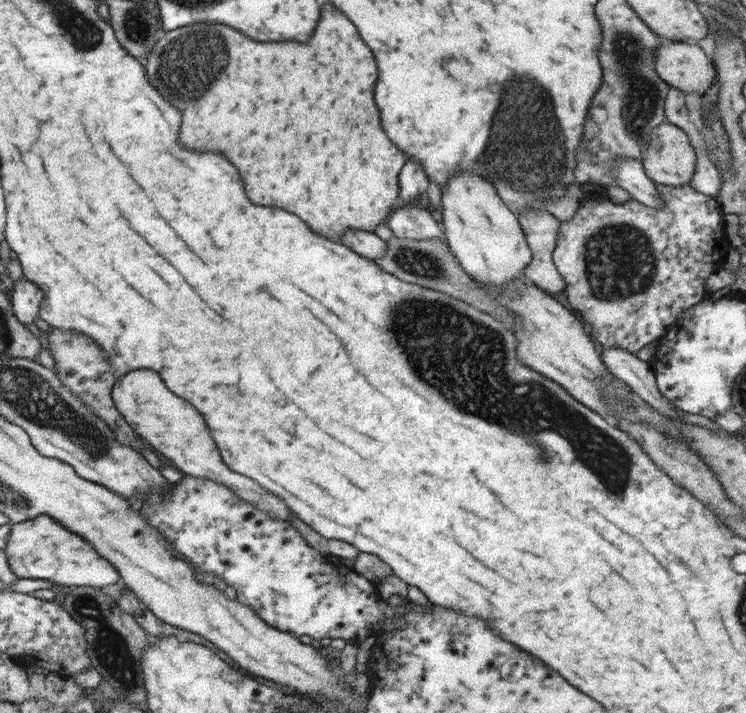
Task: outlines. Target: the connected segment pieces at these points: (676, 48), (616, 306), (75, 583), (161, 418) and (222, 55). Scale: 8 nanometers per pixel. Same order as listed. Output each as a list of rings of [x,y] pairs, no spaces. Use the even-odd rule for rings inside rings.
[[[667,40],[667,44],[660,43],[654,52],[658,76],[685,94],[694,92],[704,95],[717,80],[713,60],[700,46]]]
[[[655,183],[660,198],[665,202],[662,208],[652,208],[629,199],[626,202],[614,203],[606,195],[590,194],[584,196],[584,199],[576,210],[574,216],[570,220],[559,221],[558,234],[556,239],[556,248],[553,250],[553,261],[557,266],[558,272],[565,282],[566,300],[572,308],[575,308],[582,314],[583,324],[588,324],[588,332],[591,332],[591,339],[595,341],[599,347],[603,348],[623,348],[633,354],[636,354],[646,344],[650,344],[653,340],[658,340],[666,334],[667,329],[672,326],[679,317],[678,314],[683,310],[689,309],[696,304],[702,302],[705,298],[704,282],[710,274],[718,270],[729,250],[728,241],[724,236],[723,216],[724,213],[720,209],[719,202],[713,196],[696,192],[689,184],[682,186],[670,186]]]
[[[41,515],[24,523],[14,523],[4,548],[12,572],[18,579],[48,580],[66,587],[102,589],[118,584],[122,577],[96,549],[82,537],[62,527],[54,518]]]
[[[134,370],[115,379],[112,398],[126,422],[160,457],[181,470],[187,476],[207,478],[229,488],[238,498],[253,504],[256,508],[268,513],[270,517],[289,521],[290,509],[279,496],[268,492],[254,480],[240,476],[222,464],[220,454],[210,438],[204,418],[192,404],[172,394],[160,376],[152,370]]]
[[[328,2],[322,4],[322,12],[320,12],[320,20],[316,24],[316,30],[314,30],[312,38],[306,42],[254,42],[234,28],[228,28],[224,24],[208,24],[208,22],[198,22],[198,24],[183,26],[162,34],[159,35],[152,53],[144,61],[144,66],[148,70],[150,84],[166,100],[176,104],[176,108],[180,108],[184,114],[182,128],[180,128],[180,144],[184,144],[184,148],[196,148],[198,152],[200,150],[222,152],[238,168],[238,172],[244,180],[246,194],[254,204],[284,208],[286,212],[300,216],[308,226],[312,226],[314,232],[320,232],[326,238],[339,239],[346,229],[360,229],[374,233],[376,226],[386,223],[386,218],[392,213],[394,202],[398,200],[398,192],[400,192],[398,174],[406,162],[404,160],[406,156],[404,156],[404,152],[400,152],[400,148],[396,148],[388,140],[388,136],[384,134],[384,130],[380,126],[380,112],[378,112],[378,106],[374,104],[374,84],[378,78],[376,60],[374,60],[370,48],[360,40],[354,24],[340,10],[336,10]],[[220,36],[224,40],[226,52],[220,52]]]

